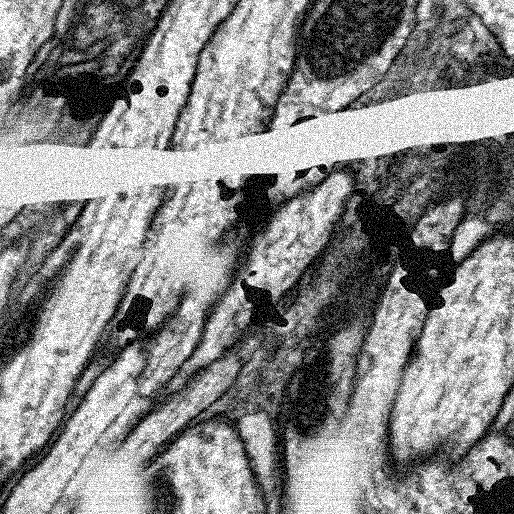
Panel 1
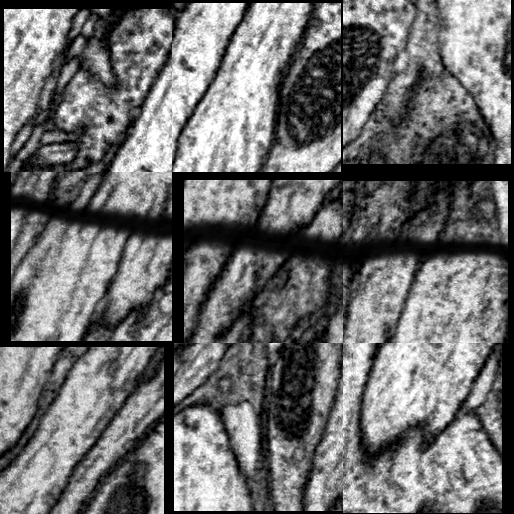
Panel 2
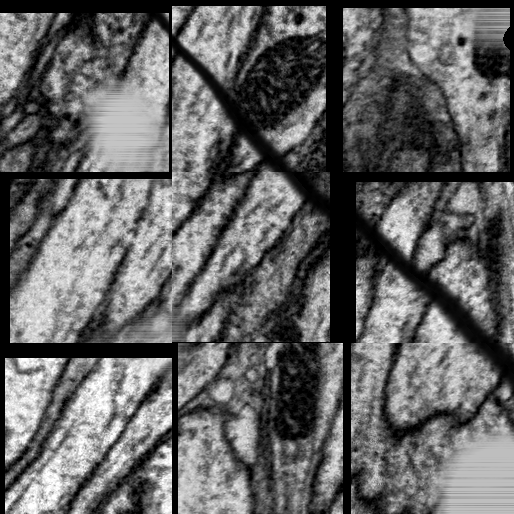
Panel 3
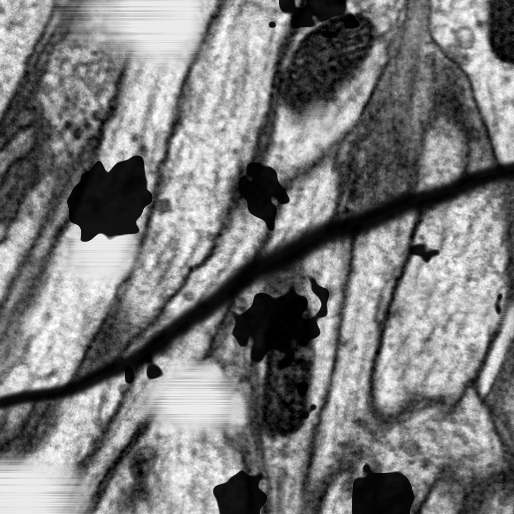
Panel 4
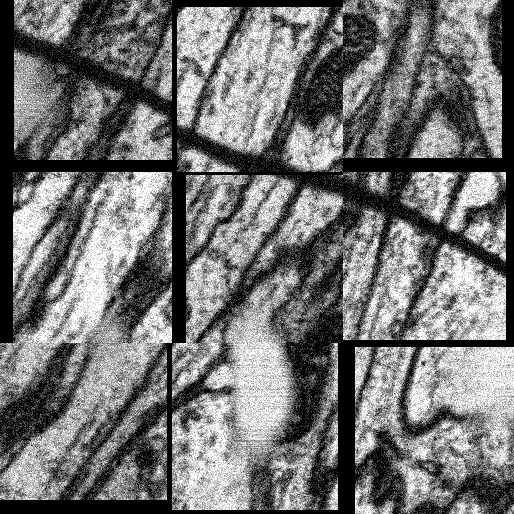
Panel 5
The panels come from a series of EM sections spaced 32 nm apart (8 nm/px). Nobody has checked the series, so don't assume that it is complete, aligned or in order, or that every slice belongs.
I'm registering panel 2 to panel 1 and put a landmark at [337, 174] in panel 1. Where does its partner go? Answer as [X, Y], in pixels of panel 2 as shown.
[326, 212]

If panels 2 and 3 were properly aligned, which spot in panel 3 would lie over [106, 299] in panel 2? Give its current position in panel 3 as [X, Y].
[94, 324]

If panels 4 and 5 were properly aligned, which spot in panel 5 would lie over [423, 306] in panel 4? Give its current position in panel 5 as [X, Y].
[440, 320]

